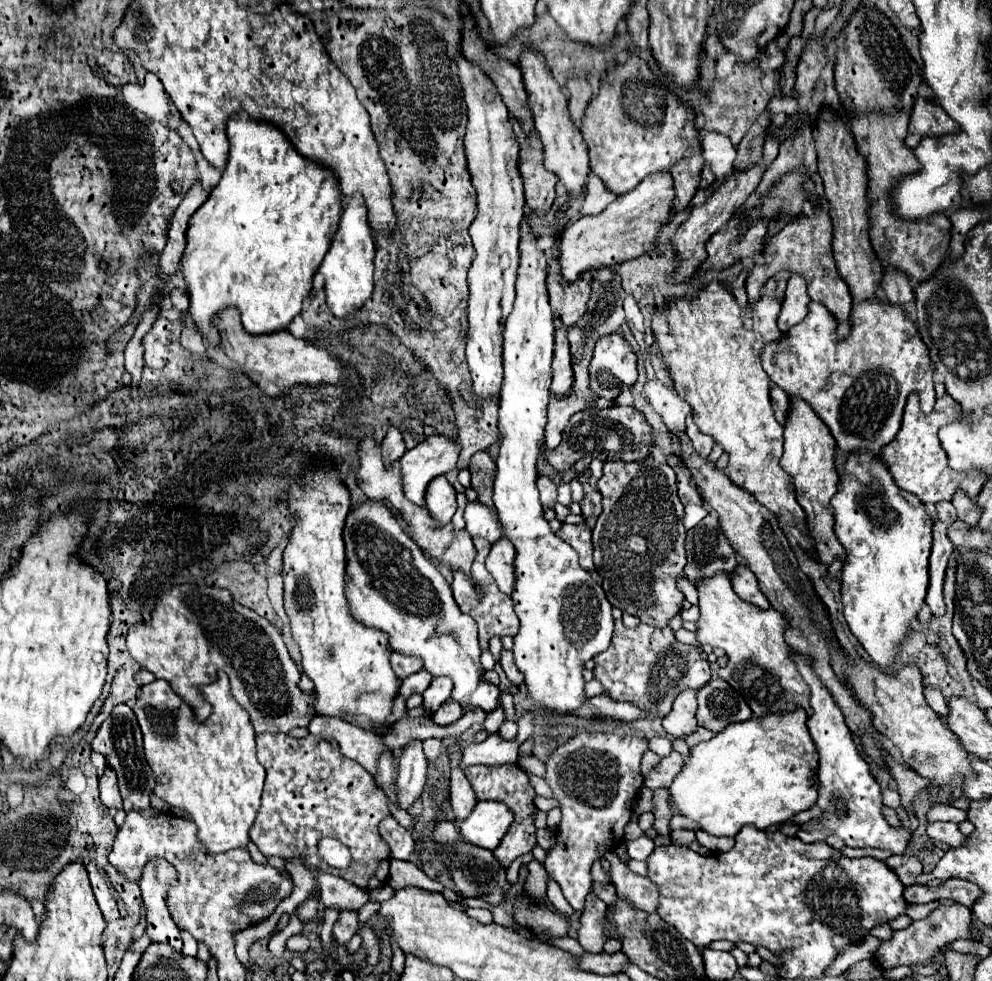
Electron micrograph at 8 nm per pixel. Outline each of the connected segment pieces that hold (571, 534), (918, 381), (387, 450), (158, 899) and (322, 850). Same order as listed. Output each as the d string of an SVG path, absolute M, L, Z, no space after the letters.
M581 522L581 524L563 524L563 526L557 530L557 536L563 538L569 546L573 546L573 548L579 552L581 566L583 566L587 572L595 572L591 530L587 528L585 522Z
M863 300L853 304L853 328L845 340L835 338L837 320L821 302L811 302L805 320L793 326L789 332L775 340L775 344L767 344L761 348L761 366L767 376L783 388L791 396L799 396L805 400L817 416L829 426L837 448L843 452L853 452L859 448L869 448L875 454L881 452L885 444L889 444L899 432L901 414L907 396L915 390L921 396L923 412L931 412L935 406L935 388L933 388L933 364L929 358L929 350L923 344L915 322L909 318L905 306L883 302L883 300Z
M391 426L387 430L387 436L381 442L381 450L383 450L385 464L391 464L391 462L399 460L405 454L405 442L403 442L403 436L401 436L399 428Z
M153 858L145 864L139 886L147 908L147 934L151 942L165 942L175 950L181 950L181 934L167 906L167 890L175 882L177 872L173 864L163 858Z
M323 838L319 842L319 854L333 868L347 868L351 862L349 848L345 844L341 844L339 840L333 840L333 838Z

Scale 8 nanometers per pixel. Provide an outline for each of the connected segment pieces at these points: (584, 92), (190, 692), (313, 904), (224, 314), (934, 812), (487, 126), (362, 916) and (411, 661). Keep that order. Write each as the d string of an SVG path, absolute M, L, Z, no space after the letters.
M571 78L567 82L567 90L571 94L571 100L569 100L569 112L571 112L571 118L575 122L581 122L583 120L583 114L585 114L585 108L587 108L587 102L591 98L591 84L589 84L589 78Z
M181 584L165 590L155 602L151 622L129 626L127 650L141 664L141 668L155 674L155 678L167 680L173 692L193 706L199 720L205 720L211 714L211 706L205 700L201 700L197 686L215 682L217 670L227 672L227 676L231 678L233 696L251 714L251 724L257 734L289 732L295 726L307 726L317 714L315 704L311 704L311 696L297 688L299 670L287 652L281 632L269 620L261 618L249 608L243 608L241 604L235 604L227 590L199 584Z
M311 896L309 900L305 900L301 906L299 906L299 916L303 918L303 920L311 920L315 914L317 914L317 898L315 896Z
M229 306L223 308L213 318L215 328L221 334L221 350L241 366L241 370L257 382L257 386L269 396L281 396L293 384L337 384L341 380L349 380L351 384L359 384L359 378L353 370L343 368L337 360L333 360L325 350L315 348L307 340L299 340L285 330L271 334L249 334L239 318L239 310Z
M935 804L929 812L927 812L927 822L955 822L955 824L959 824L959 822L963 822L963 820L967 820L967 812L961 812L961 810L957 810L957 808L953 808L953 806L949 806L949 804Z
M457 52L459 80L467 104L467 134L465 134L465 156L467 170L471 174L471 184L477 194L477 216L469 226L469 236L475 248L475 260L469 268L469 332L467 332L467 364L473 378L473 390L479 398L491 398L499 394L503 380L503 328L505 320L513 310L515 300L515 272L519 268L519 222L525 212L523 198L523 178L519 174L519 142L509 122L507 106L489 76L485 76L475 64L471 64L463 52Z
M367 902L358 911L359 923L368 921L380 909L380 903Z
M393 652L391 666L393 666L395 674L399 676L399 680L405 680L407 676L411 676L423 668L423 660L419 660L417 656L403 656L403 654Z

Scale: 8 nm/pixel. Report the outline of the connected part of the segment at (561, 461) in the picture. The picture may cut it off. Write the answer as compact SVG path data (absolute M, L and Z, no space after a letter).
M611 406L607 410L581 410L571 416L567 428L563 430L563 440L555 450L549 450L545 444L541 448L547 462L565 472L585 454L595 454L601 460L643 460L649 456L649 446L653 444L651 426L645 422L643 414L631 406Z

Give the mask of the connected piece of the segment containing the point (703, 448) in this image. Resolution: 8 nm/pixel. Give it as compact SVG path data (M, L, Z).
M689 414L689 416L687 416L687 436L689 436L689 440L693 442L693 448L695 448L701 456L709 456L711 446L713 446L713 440L711 440L711 436L703 434L703 432L695 426L693 416L695 416L695 414Z

